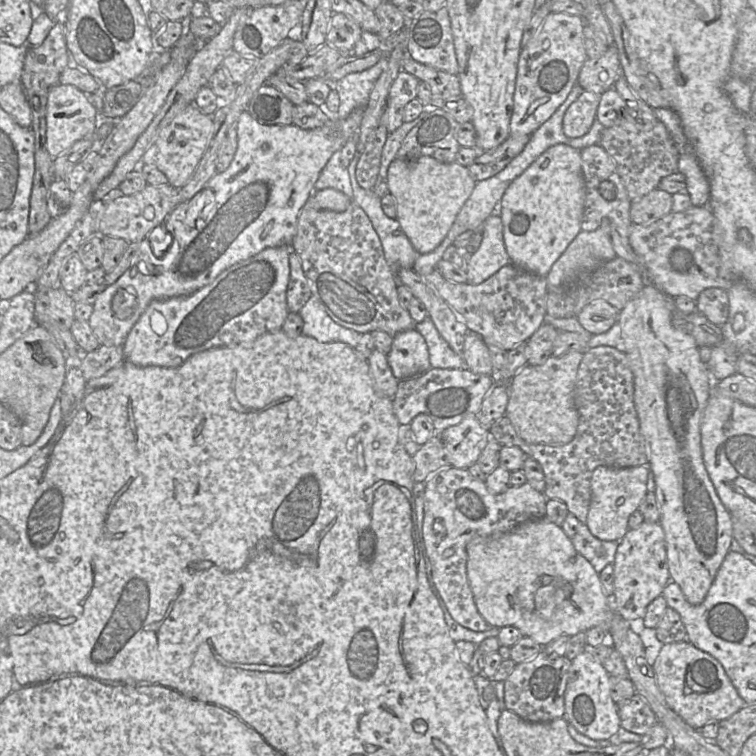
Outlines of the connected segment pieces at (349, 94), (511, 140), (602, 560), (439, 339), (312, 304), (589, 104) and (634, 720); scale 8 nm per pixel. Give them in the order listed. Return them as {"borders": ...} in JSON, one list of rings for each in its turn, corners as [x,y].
{"borders":[[[[382,57],[375,65],[363,71],[352,72],[334,84],[340,99],[340,104],[336,113],[328,110],[325,103],[319,107],[330,120],[344,119],[357,108],[364,108],[369,100],[370,93],[375,82],[388,65],[388,59]]],[[[510,135],[496,148],[479,153],[475,161],[468,166],[471,177],[479,182],[501,172],[517,155],[519,155],[531,135]]],[[[579,524],[570,538],[576,551],[599,573],[605,566],[613,564],[620,540],[604,541],[596,538],[585,524]]],[[[429,316],[416,323],[415,329],[426,341],[432,368],[460,369],[466,367],[463,355],[459,355],[452,350]]],[[[313,296],[298,313],[303,319],[302,334],[319,342],[341,342],[355,348],[361,339],[359,332],[337,324]]],[[[584,91],[566,110],[562,128],[569,138],[584,136],[590,130],[595,118],[601,94]]],[[[637,693],[618,706],[621,727],[630,732],[643,735],[658,722],[649,704]]]]}

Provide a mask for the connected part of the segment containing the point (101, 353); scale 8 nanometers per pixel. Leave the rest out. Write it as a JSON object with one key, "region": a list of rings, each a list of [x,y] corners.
{"region":[[[99,345],[89,353],[82,353],[82,373],[88,383],[99,379],[125,361],[123,346]]]}

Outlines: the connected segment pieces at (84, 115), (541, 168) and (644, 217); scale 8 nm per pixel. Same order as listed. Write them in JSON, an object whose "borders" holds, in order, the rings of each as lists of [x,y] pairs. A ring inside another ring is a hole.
{"borders":[[[[57,84],[48,93],[46,107],[46,148],[52,158],[68,150],[75,142],[93,137],[100,123],[100,113],[91,103],[90,96],[73,85]]],[[[564,143],[551,146],[510,184],[501,200],[504,243],[512,264],[546,277],[553,264],[582,231],[584,204],[581,151]]],[[[655,189],[631,202],[630,218],[634,224],[647,225],[670,214],[671,209],[672,195],[666,191]]]]}

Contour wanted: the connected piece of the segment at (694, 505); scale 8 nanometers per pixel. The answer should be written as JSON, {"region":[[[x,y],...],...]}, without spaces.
{"region":[[[646,283],[641,292],[619,311],[617,322],[621,326],[625,354],[634,376],[634,405],[648,450],[648,466],[654,476],[659,523],[665,532],[671,581],[680,586],[690,604],[697,605],[705,599],[725,556],[731,550],[733,522],[709,477],[702,455],[700,425],[710,398],[709,370],[707,364],[701,361],[694,338],[673,327],[671,318],[674,309],[677,308],[673,297]]]}

